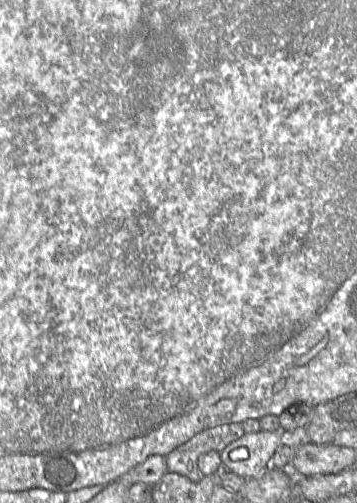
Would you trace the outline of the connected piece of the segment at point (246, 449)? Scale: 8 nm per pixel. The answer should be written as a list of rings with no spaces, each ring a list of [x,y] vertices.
[[[306,427],[287,432],[260,430],[256,433],[244,433],[227,445],[220,452],[220,457],[226,470],[244,478],[254,478],[272,467],[272,456],[280,444],[290,443],[295,449],[295,446],[309,442]]]

